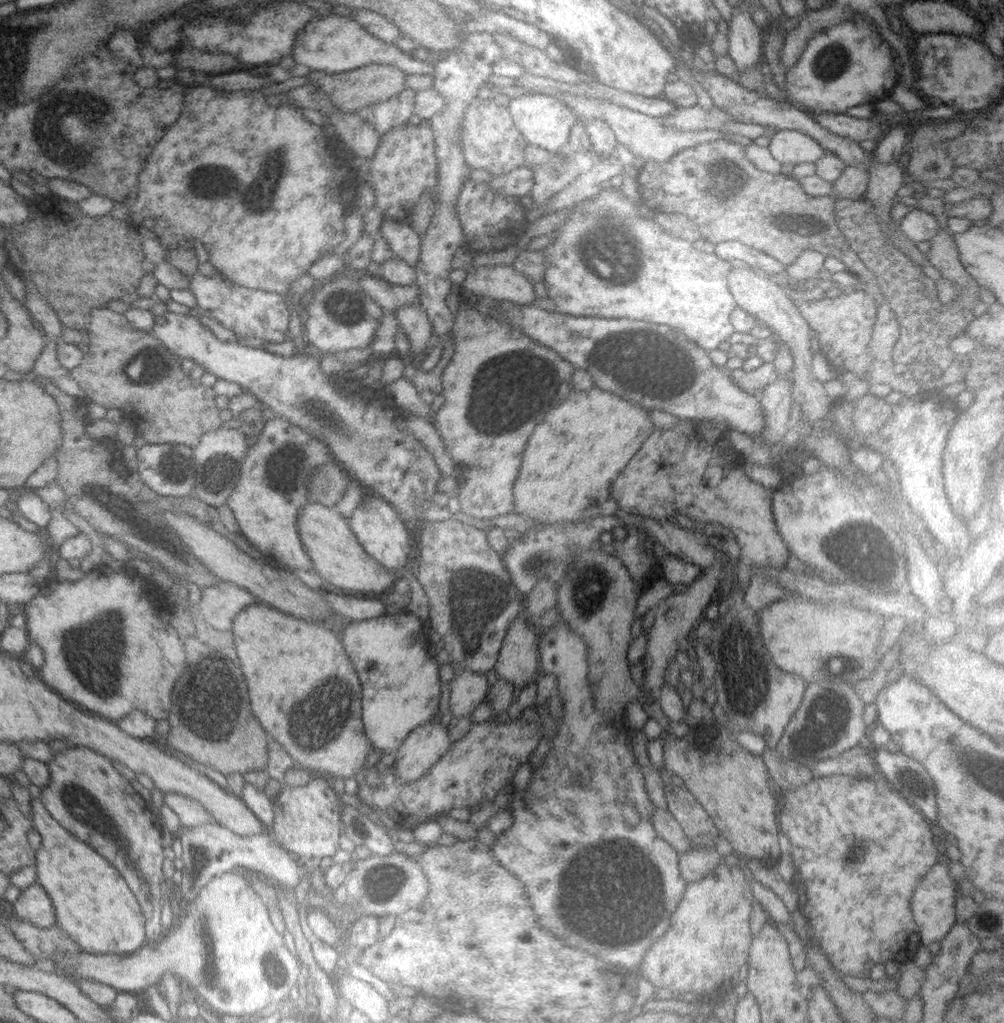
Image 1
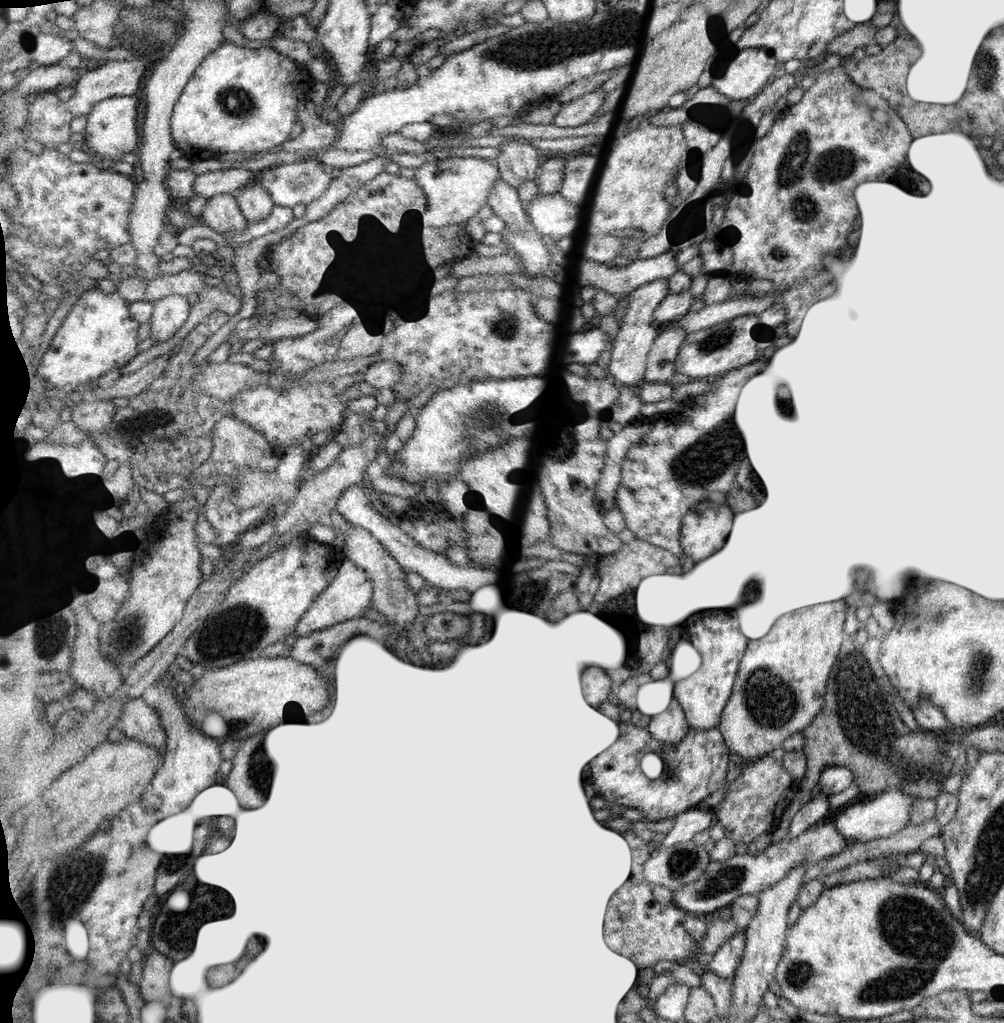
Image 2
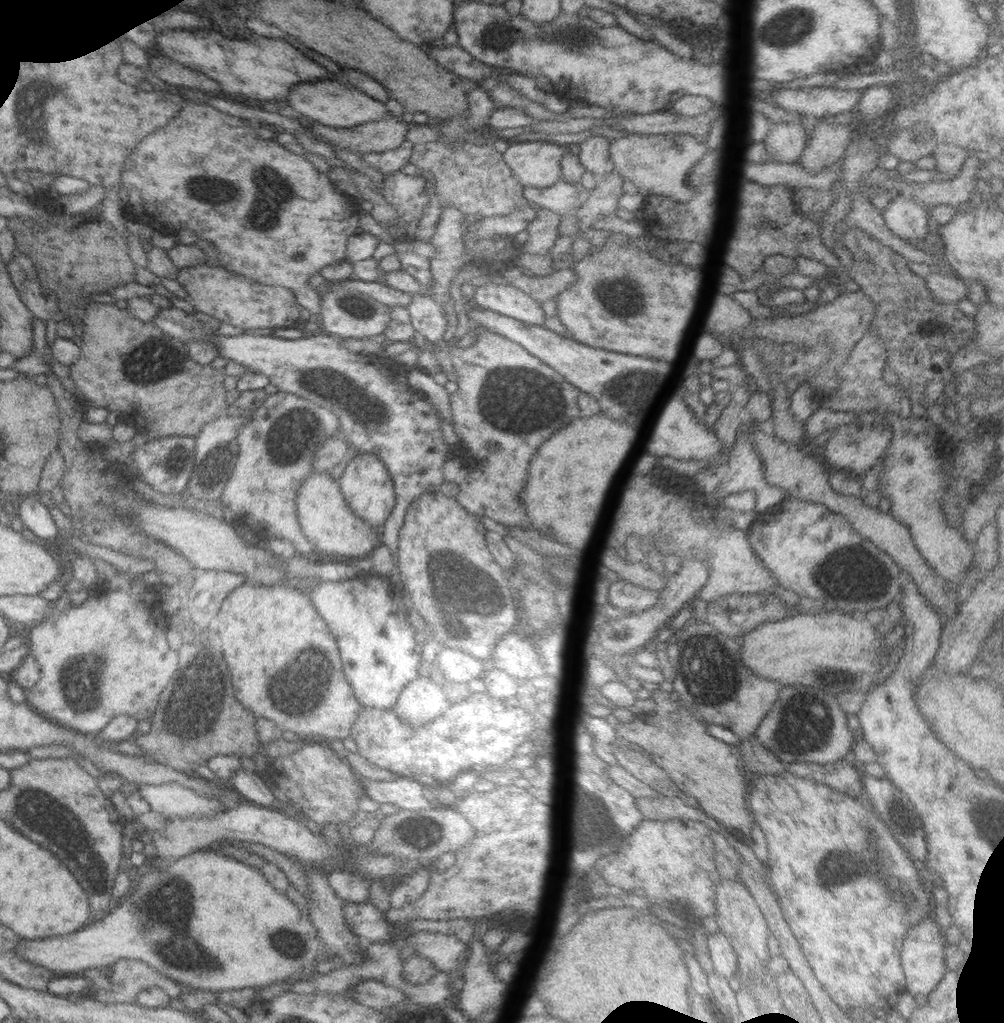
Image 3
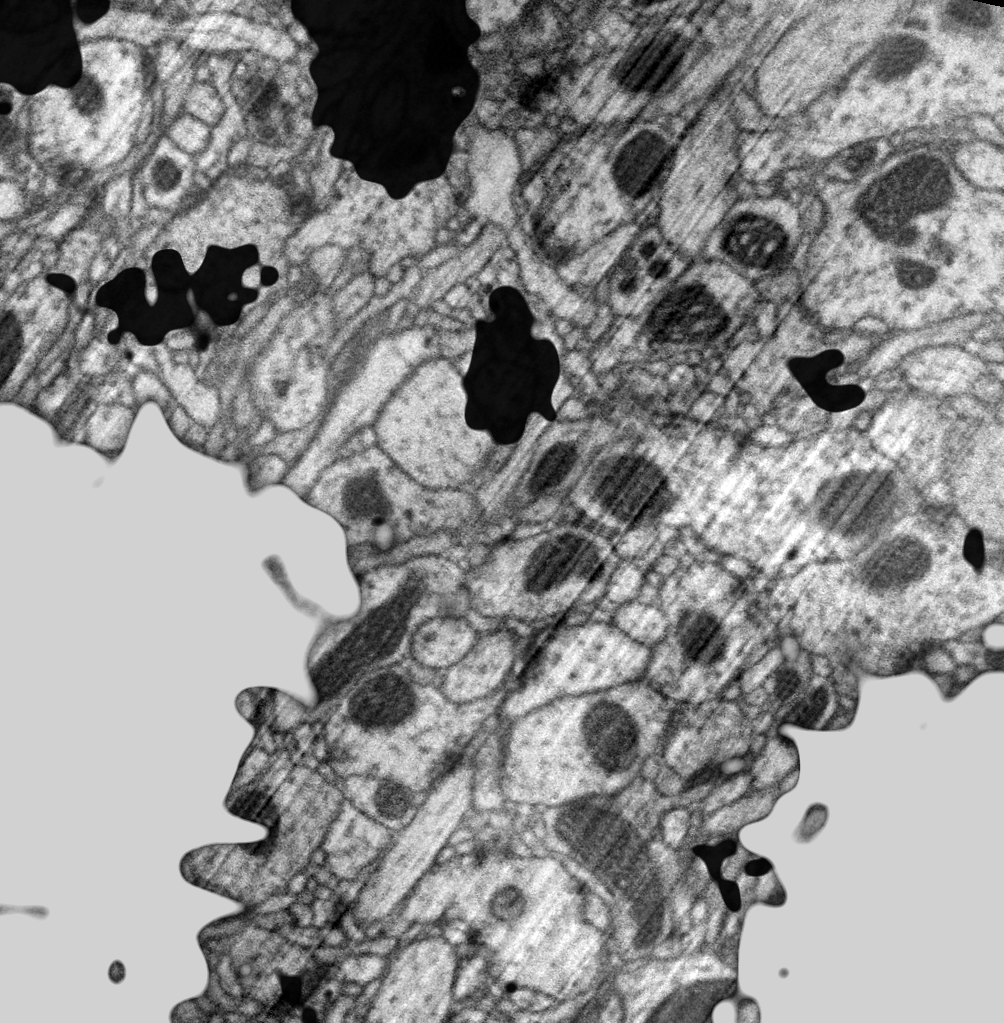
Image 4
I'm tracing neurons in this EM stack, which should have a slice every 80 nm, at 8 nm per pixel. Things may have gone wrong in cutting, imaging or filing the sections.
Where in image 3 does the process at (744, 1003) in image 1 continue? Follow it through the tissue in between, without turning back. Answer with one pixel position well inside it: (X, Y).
(723, 953)

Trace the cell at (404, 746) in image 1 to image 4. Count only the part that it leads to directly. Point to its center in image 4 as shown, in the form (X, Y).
(646, 623)

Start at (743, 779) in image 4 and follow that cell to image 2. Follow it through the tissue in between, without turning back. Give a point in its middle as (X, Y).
(810, 814)

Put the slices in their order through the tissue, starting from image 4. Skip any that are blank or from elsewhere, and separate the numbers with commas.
4, 2, 3, 1

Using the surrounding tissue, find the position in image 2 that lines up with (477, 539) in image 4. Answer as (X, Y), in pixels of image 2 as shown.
(597, 544)

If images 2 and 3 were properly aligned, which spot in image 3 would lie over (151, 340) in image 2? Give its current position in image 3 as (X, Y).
(933, 248)

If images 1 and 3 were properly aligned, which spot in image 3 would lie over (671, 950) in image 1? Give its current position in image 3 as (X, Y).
(625, 862)

